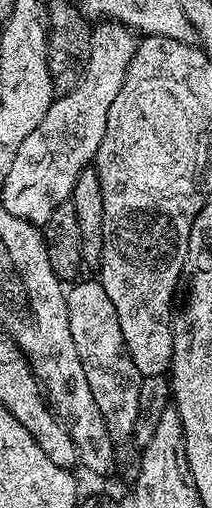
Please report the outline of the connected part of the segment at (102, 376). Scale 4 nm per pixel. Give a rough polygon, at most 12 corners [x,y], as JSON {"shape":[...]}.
{"shape":[[98,279],[66,306],[96,407],[115,438],[136,427],[142,377]]}

